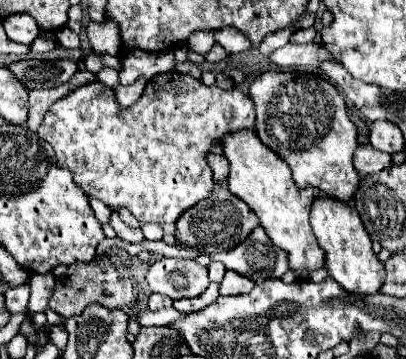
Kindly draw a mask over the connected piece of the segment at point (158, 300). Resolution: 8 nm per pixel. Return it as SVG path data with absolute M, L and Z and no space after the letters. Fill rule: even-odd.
M153 293L151 297L149 297L149 309L151 311L159 311L159 309L165 309L165 307L171 307L171 299L169 297L165 297L165 295L159 295L159 293Z

